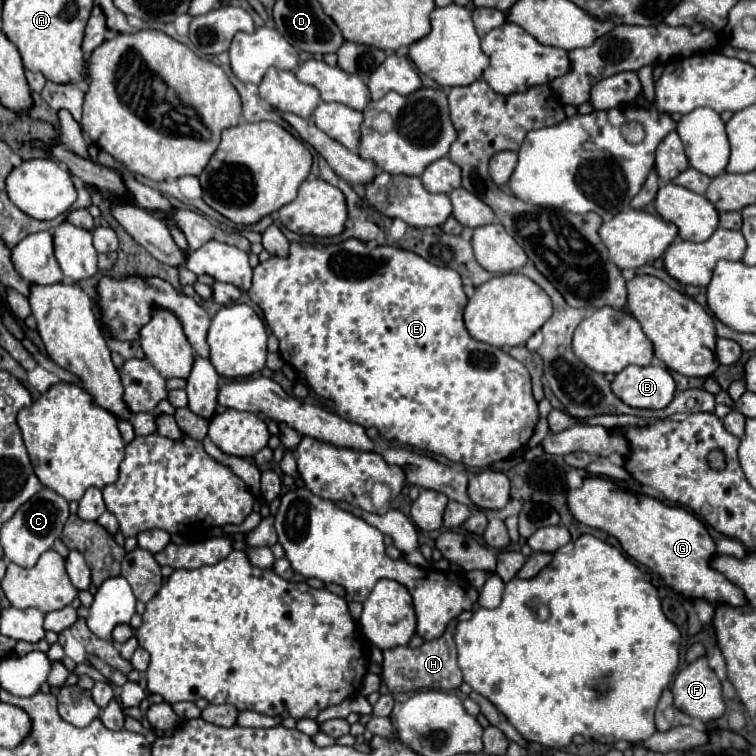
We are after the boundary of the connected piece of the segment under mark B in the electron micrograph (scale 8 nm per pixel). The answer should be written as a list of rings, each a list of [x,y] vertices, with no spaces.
[[[626,366],[612,380],[612,392],[632,408],[666,408],[676,382],[664,366]]]

